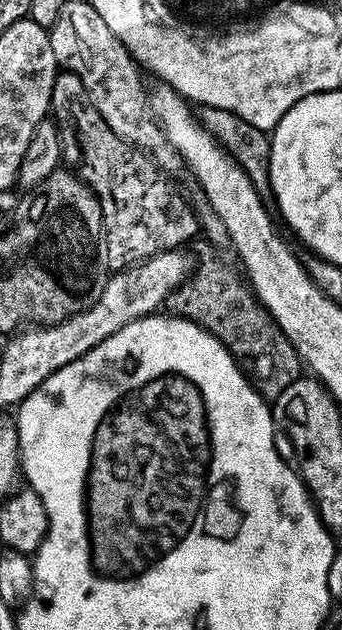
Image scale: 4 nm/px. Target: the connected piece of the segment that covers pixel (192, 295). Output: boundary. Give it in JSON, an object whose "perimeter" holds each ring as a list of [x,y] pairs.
{"perimeter":[[[202,240],[198,246],[199,262],[197,258],[196,269],[170,295],[169,309],[177,317],[187,318],[215,334],[243,371],[253,379],[255,390],[263,398],[279,398],[284,388],[288,388],[288,384],[303,373],[304,363],[298,356],[297,348],[279,330],[274,319],[258,301],[257,294],[244,281],[243,275],[237,269],[229,270],[214,253],[215,247],[209,241]]]}

